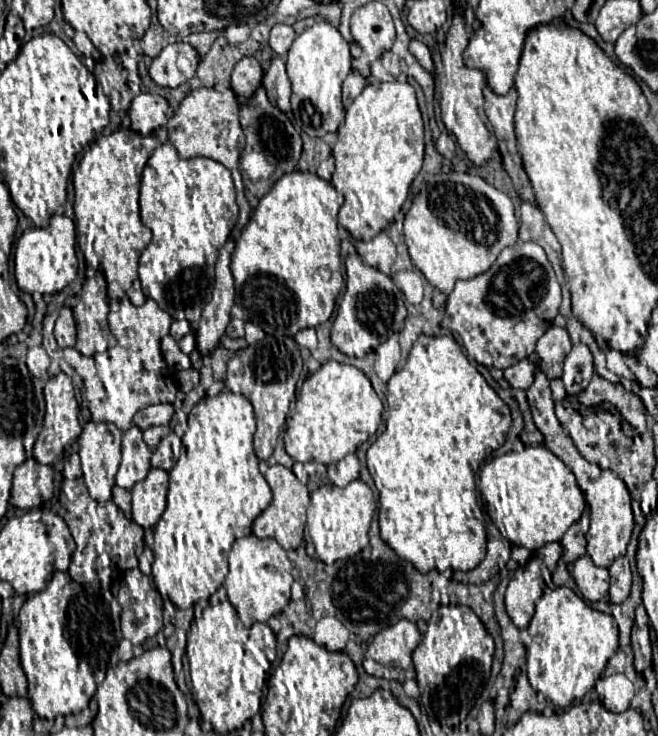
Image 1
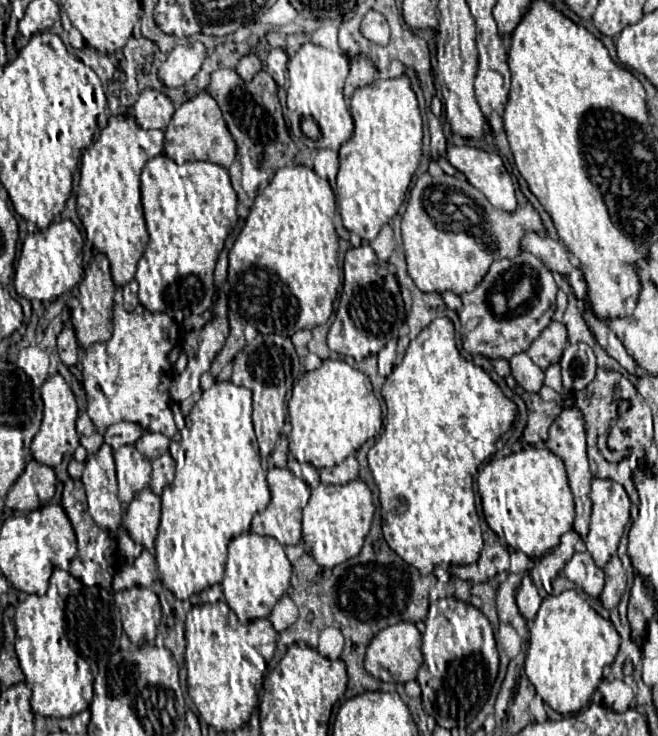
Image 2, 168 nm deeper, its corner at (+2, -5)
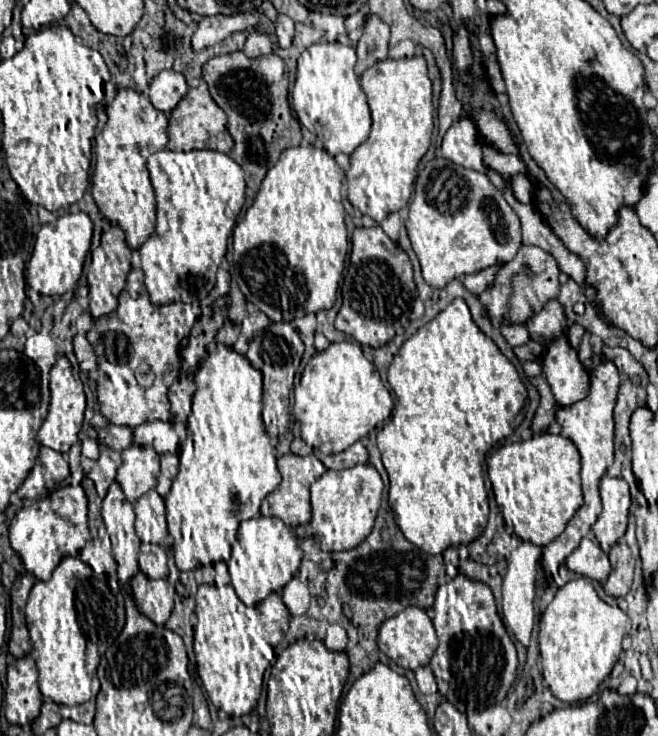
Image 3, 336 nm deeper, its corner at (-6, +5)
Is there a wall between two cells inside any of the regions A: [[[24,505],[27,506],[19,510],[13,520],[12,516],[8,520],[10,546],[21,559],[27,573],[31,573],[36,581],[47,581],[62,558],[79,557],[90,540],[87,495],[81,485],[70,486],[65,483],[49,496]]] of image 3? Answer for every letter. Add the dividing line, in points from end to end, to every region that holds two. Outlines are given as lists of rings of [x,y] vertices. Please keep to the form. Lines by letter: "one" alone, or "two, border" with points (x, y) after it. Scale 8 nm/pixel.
A: one

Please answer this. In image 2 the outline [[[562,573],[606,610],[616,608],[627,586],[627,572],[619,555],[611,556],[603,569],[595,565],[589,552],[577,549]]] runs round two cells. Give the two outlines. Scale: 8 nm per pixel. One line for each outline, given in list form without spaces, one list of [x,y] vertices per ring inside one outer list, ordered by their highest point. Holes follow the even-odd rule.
[[[577,549],[565,564],[562,573],[589,597],[597,600],[604,588],[605,573],[595,565],[589,552]]]
[[[617,554],[611,556],[607,565],[603,567],[603,572],[605,573],[604,588],[597,601],[599,602],[599,606],[611,611],[619,604],[621,596],[626,590],[628,576],[622,566],[622,560],[619,559],[619,555]]]

